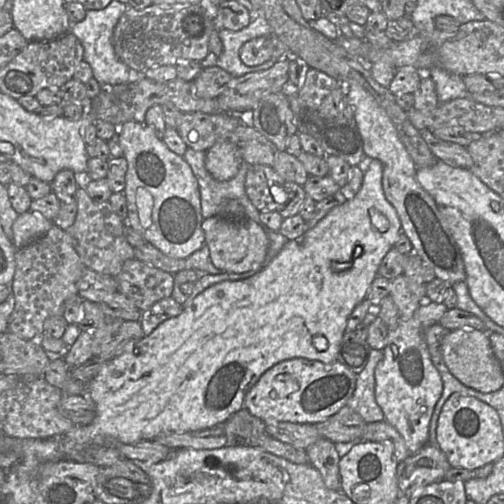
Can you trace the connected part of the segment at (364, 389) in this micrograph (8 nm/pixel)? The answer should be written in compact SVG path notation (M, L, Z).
M372 350L366 367L358 374L356 388L347 406L367 424L384 421L384 413L375 398L375 369L383 358L382 350Z

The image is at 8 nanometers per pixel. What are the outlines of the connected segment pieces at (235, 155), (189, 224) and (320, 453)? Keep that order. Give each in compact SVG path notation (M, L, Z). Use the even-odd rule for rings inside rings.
M227 140L217 142L206 151L205 168L217 181L233 178L241 163L239 148Z
M127 121L118 125L117 136L127 160L126 185L124 194L127 200L128 216L125 225L131 226L147 243L165 255L187 259L205 245L205 234L201 223L201 198L197 179L183 156L172 152L161 140L160 134L144 123Z
M320 438L305 450L309 464L321 475L325 486L333 491L340 491L340 456L334 443Z

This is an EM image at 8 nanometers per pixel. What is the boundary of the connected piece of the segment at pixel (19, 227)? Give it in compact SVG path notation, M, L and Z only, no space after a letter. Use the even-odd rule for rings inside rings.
M28 210L19 215L13 224L12 243L16 249L24 247L45 235L53 224L41 213Z

